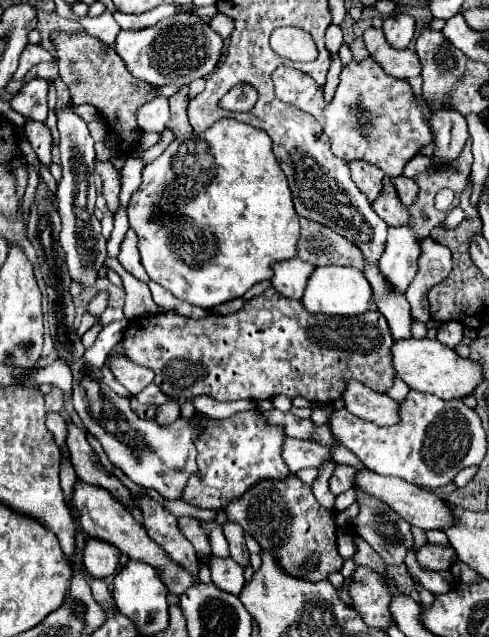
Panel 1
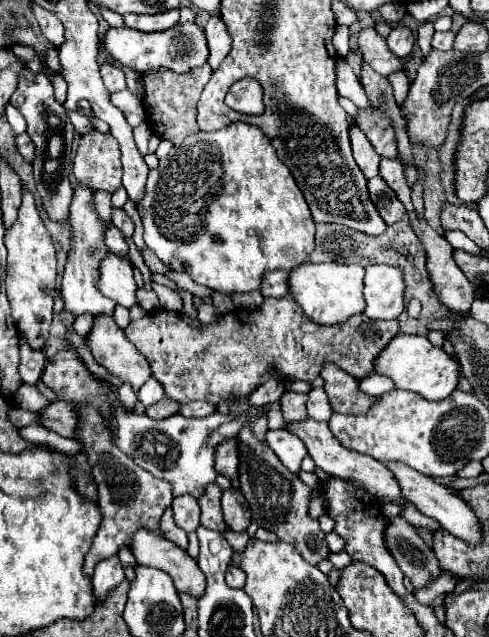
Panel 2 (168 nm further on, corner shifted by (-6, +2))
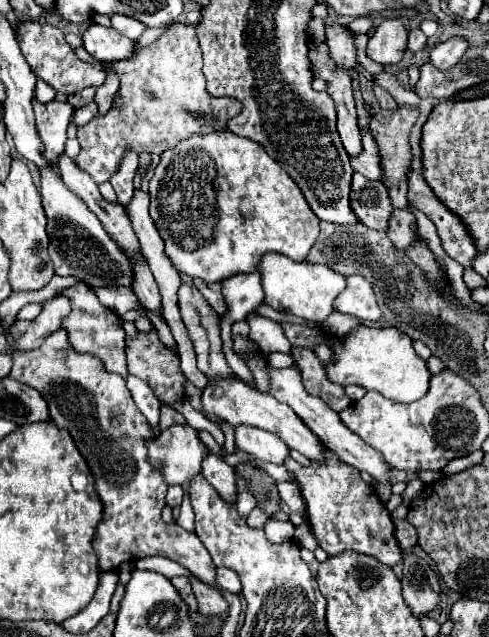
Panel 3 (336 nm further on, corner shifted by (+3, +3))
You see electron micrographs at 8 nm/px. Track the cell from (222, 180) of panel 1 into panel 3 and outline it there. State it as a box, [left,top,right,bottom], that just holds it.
[148,130,320,284]

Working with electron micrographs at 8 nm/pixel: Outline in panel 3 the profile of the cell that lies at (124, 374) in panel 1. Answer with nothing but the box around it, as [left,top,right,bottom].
[60,284,128,376]

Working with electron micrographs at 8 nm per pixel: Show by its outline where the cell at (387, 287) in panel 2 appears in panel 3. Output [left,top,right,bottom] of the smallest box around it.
[334,274,382,320]

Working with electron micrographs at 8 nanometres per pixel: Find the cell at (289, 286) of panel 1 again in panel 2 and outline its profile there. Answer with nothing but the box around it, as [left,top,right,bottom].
[261,271,289,297]

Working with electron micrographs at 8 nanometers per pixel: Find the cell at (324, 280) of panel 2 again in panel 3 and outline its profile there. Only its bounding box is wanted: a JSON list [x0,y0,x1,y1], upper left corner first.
[260,254,346,324]

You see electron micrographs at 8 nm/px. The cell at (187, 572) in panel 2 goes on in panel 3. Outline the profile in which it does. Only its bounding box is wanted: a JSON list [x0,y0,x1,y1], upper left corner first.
[188,576,228,616]

